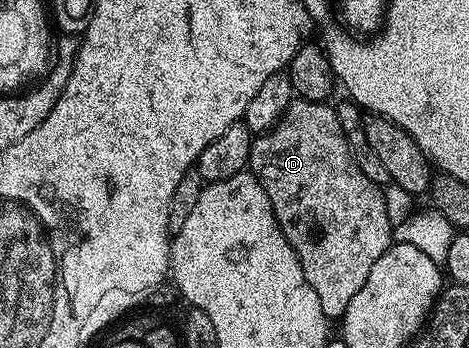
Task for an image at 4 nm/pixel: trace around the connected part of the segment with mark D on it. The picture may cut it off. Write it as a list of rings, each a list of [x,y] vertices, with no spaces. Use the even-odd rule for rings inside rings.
[[[295,97],[282,119],[271,130],[255,137],[250,149],[249,169],[260,180],[264,192],[268,192],[276,220],[298,253],[304,276],[308,284],[312,284],[316,296],[320,296],[320,306],[327,319],[342,319],[348,304],[352,304],[352,296],[364,288],[372,264],[376,264],[392,244],[392,221],[386,198],[382,195],[383,187],[370,180],[360,168],[344,128],[340,128],[337,109],[326,102]]]

